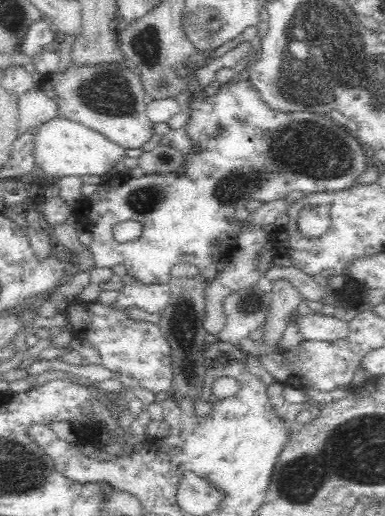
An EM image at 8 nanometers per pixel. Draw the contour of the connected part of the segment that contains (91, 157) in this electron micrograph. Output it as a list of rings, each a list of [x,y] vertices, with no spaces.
[[[58,117],[44,123],[38,131],[34,154],[38,175],[60,179],[64,177],[80,179],[81,176],[91,175],[100,178],[110,171],[125,170],[123,161],[127,156],[127,149],[82,123]]]

